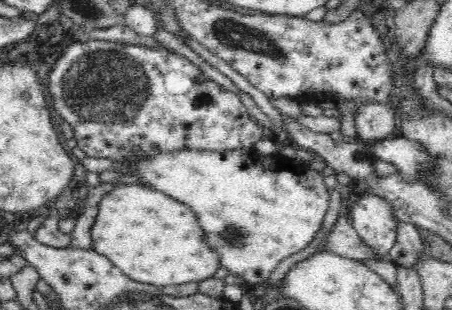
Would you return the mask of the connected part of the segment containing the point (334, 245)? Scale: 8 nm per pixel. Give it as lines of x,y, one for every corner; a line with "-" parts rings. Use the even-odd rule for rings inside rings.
342,212
338,217
338,221
334,223
334,227
328,231
326,239
324,239
324,247
342,257
358,260
362,262
370,258
370,260
384,260
384,257
377,257
369,247
360,240
358,233
348,224
347,217
342,216

